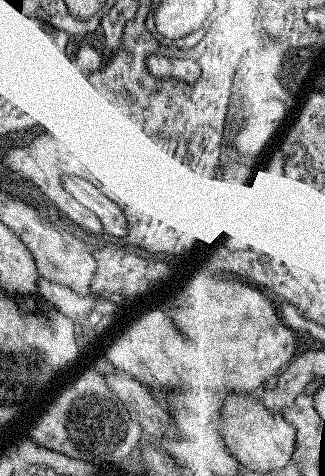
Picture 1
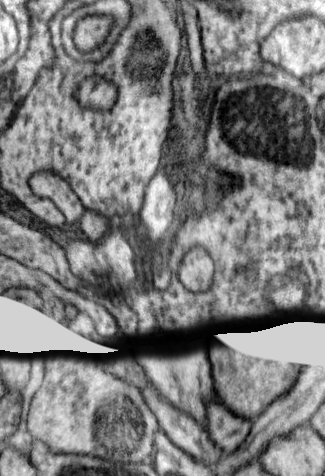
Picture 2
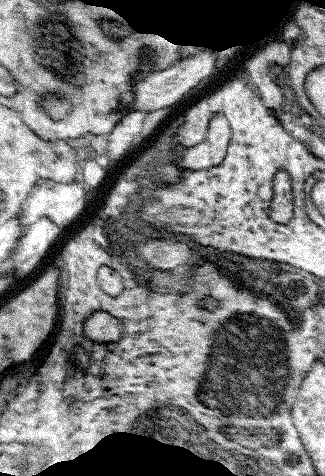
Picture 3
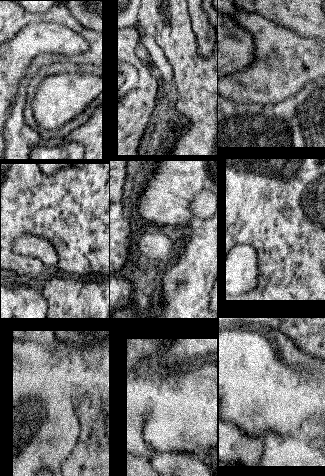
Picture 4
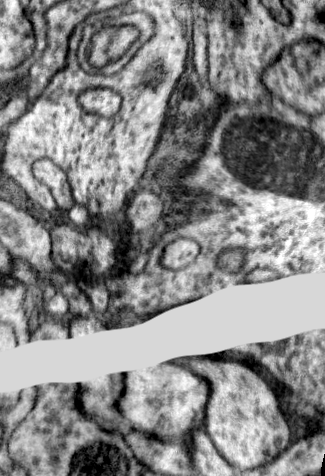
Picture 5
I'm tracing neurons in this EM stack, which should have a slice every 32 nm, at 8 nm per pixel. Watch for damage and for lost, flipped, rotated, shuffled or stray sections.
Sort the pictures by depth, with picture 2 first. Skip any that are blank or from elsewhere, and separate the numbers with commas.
2, 5, 3, 1, 4

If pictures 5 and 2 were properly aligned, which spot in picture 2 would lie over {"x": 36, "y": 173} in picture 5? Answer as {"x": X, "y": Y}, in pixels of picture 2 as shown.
{"x": 33, "y": 189}

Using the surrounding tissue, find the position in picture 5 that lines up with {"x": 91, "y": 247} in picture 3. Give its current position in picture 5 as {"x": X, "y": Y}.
{"x": 149, "y": 276}

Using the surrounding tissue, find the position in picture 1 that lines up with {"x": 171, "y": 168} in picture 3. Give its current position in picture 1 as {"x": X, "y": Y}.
{"x": 131, "y": 245}

